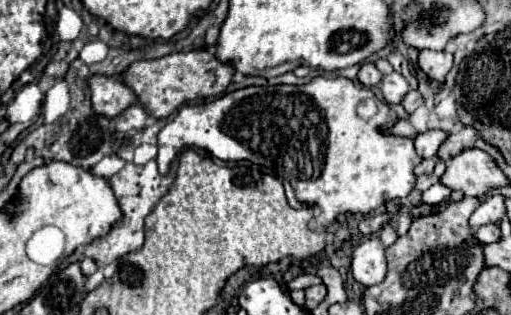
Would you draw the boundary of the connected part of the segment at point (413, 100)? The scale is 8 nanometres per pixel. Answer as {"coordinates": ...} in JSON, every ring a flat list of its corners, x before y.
{"coordinates":[[409,90,407,94,405,94,405,98,403,98,403,108,411,114,411,112,415,112,421,104,423,104,423,96,417,92,417,90]]}

